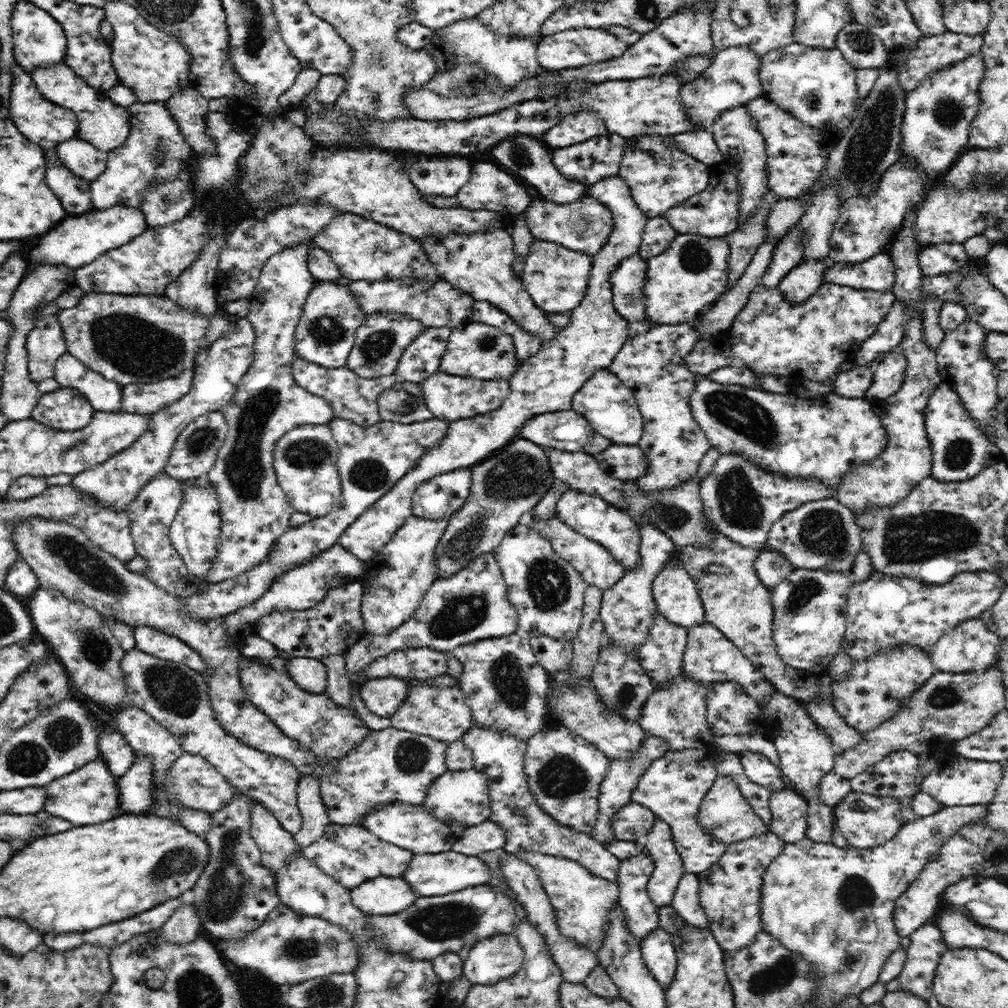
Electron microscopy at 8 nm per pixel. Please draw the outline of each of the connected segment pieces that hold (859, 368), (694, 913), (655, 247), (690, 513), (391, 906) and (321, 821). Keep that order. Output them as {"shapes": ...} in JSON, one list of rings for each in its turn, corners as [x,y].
{"shapes":[[[[877,360],[855,365],[850,371],[835,378],[833,393],[847,397],[865,397],[872,386]]],[[[696,874],[683,875],[672,906],[690,926],[709,930],[710,923],[699,901],[699,882]]],[[[665,215],[648,217],[643,236],[639,256],[646,260],[662,255],[679,236],[678,230],[670,225]]],[[[698,471],[693,472],[688,478],[666,488],[646,491],[637,482],[623,482],[619,490],[619,500],[616,508],[625,512],[631,521],[639,528],[654,528],[665,534],[677,548],[703,543],[705,532],[700,517],[704,511],[700,492],[701,479]]],[[[375,876],[351,888],[353,903],[369,915],[406,910],[418,897],[402,876]]],[[[304,774],[296,785],[302,826],[295,832],[295,838],[303,848],[323,836],[324,828],[330,823],[319,793],[319,782],[318,776]]]]}

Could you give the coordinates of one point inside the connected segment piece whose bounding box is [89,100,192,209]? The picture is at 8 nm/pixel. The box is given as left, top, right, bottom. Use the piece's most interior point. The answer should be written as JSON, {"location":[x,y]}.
{"location":[128,168]}

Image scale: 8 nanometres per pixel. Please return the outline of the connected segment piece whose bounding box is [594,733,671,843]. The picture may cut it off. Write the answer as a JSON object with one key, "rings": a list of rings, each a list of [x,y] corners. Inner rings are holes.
{"rings":[[[646,733],[640,746],[638,746],[636,750],[630,751],[628,756],[608,757],[608,771],[599,788],[599,816],[594,836],[596,840],[602,843],[606,842],[606,840],[614,839],[609,825],[610,817],[614,815],[621,806],[632,801],[632,794],[636,790],[636,786],[638,786],[640,780],[644,777],[644,774],[648,771],[648,768],[651,768],[652,764],[655,764],[659,758],[662,758],[669,749],[671,749],[671,747],[668,740],[660,736],[655,736],[654,734]]]}

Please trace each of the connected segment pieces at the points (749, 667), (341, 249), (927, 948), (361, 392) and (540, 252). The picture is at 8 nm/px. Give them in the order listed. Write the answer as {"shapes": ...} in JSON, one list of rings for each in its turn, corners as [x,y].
{"shapes":[[[[708,621],[688,628],[687,645],[683,654],[683,669],[706,686],[722,679],[738,682],[762,712],[769,708],[774,695],[782,693],[744,656],[740,648],[728,639],[721,630],[718,630],[716,625]]],[[[353,212],[332,215],[315,236],[315,246],[324,250],[340,268],[343,277],[353,281],[380,280],[406,275],[434,276],[432,266],[417,238],[381,224],[372,217]]],[[[932,920],[926,921],[922,926],[909,936],[911,943],[906,950],[906,960],[902,970],[895,976],[900,988],[923,996],[928,1000],[930,993],[933,993],[933,976],[938,966],[942,953],[947,949],[946,943],[940,934],[940,929]]],[[[297,356],[292,366],[296,382],[308,392],[323,396],[334,407],[336,416],[354,421],[356,424],[371,425],[381,419],[377,398],[380,393],[394,383],[392,375],[363,377],[347,368],[327,368],[313,361]]],[[[536,239],[522,272],[524,290],[536,307],[548,312],[571,312],[585,298],[593,263],[590,255],[574,251],[556,242]]]]}

